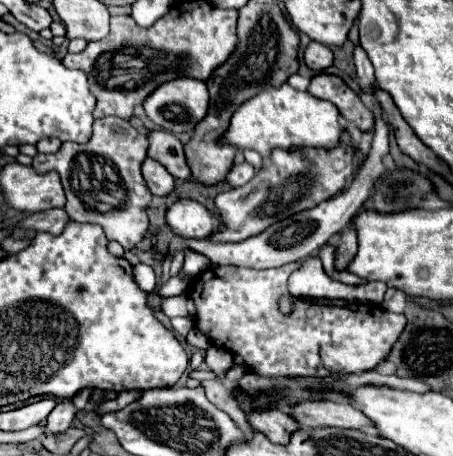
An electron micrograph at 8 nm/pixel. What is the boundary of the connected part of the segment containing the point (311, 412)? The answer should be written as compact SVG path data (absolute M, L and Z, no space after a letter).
M306 401L294 407L292 417L302 427L340 427L340 429L372 427L372 421L350 403Z

